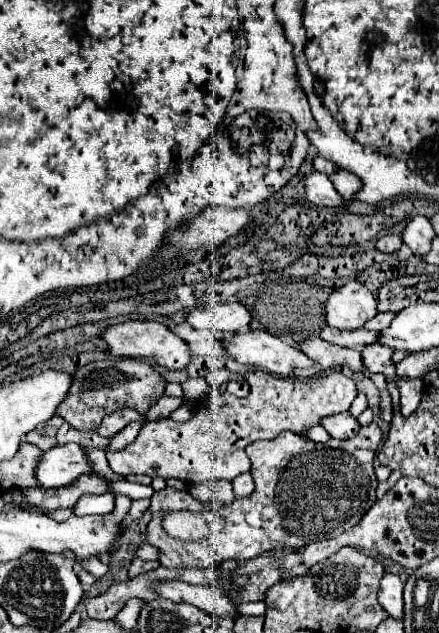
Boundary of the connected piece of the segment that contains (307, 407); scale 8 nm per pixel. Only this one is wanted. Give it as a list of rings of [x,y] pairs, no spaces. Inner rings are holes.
[[[249,369],[245,373],[245,381],[251,387],[251,391],[245,399],[215,391],[203,399],[203,403],[195,409],[191,419],[187,419],[185,423],[175,423],[171,419],[157,419],[157,421],[145,423],[139,437],[131,445],[127,445],[123,451],[107,451],[107,461],[109,461],[111,469],[117,475],[137,473],[137,475],[163,477],[163,479],[175,477],[175,479],[183,479],[185,483],[201,483],[201,481],[211,481],[211,479],[213,481],[215,479],[233,481],[237,475],[249,471],[249,457],[245,455],[245,447],[249,443],[259,441],[259,439],[275,439],[281,431],[293,431],[293,433],[301,435],[307,427],[319,425],[319,421],[327,415],[337,415],[337,413],[349,411],[355,395],[357,395],[355,383],[337,371],[319,375],[309,381],[301,381],[295,377],[283,379],[279,375],[271,375],[261,369]]]

